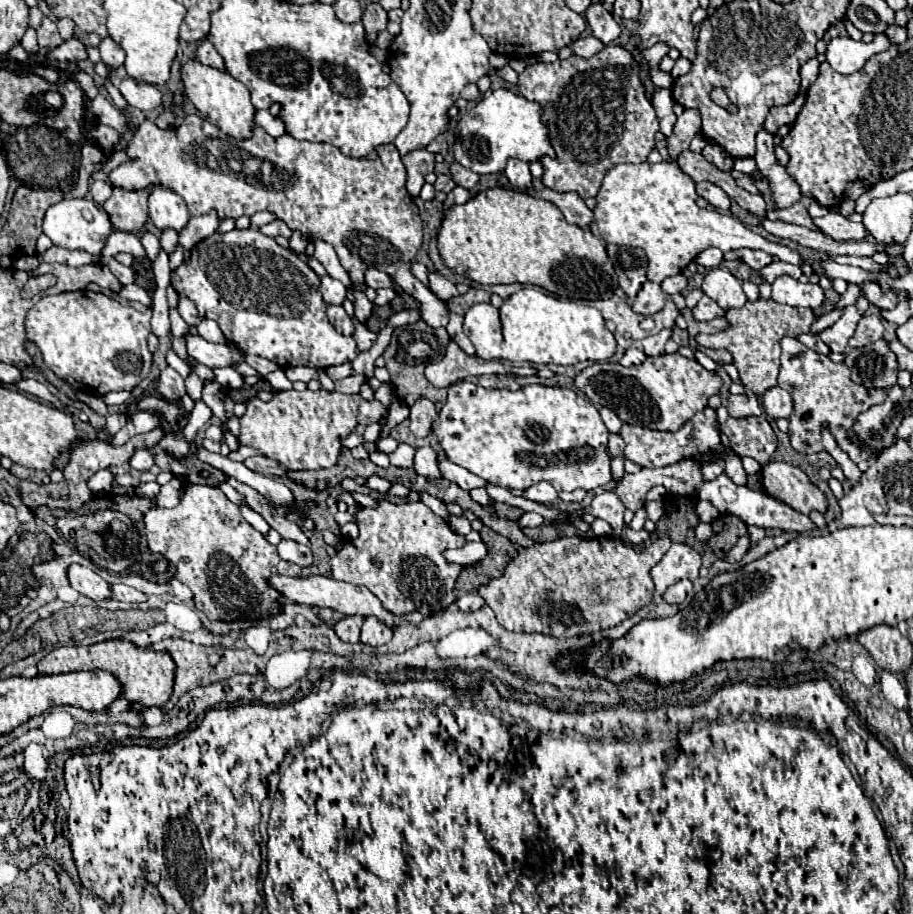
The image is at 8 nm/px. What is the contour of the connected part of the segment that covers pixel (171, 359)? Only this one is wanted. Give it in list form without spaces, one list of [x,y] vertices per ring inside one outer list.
[[[170,347],[166,356],[167,364],[176,370],[184,379],[190,374],[189,366],[177,356],[177,354]]]

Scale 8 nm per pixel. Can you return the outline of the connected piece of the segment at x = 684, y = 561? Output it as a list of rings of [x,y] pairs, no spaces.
[[[671,544],[671,548],[667,550],[667,554],[651,568],[649,576],[655,584],[655,598],[661,598],[663,592],[683,580],[695,580],[699,576],[699,568],[701,568],[701,556],[687,544]]]

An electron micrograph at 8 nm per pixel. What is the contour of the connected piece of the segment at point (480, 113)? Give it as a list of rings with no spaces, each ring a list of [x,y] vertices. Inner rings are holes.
[[[505,88],[487,92],[473,110],[465,112],[459,118],[457,142],[453,146],[453,152],[455,160],[475,174],[503,172],[509,158],[517,158],[523,162],[535,162],[543,156],[555,158],[549,130],[543,124],[541,106]]]

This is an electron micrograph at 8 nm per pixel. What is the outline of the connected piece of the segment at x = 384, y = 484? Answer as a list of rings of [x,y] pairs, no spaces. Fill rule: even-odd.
[[[375,474],[367,478],[367,486],[369,486],[371,490],[379,492],[379,494],[387,494],[387,492],[389,492],[389,488],[391,488],[391,484],[389,484],[387,480],[383,480],[383,478],[375,476]]]

